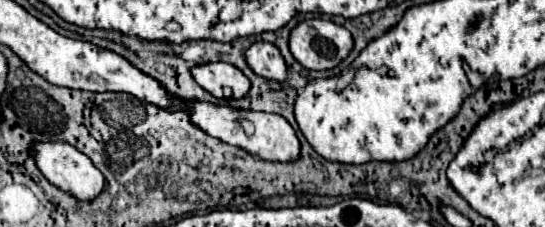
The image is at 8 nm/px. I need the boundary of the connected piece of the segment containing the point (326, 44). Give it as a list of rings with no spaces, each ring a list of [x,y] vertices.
[[[326,19],[302,21],[290,33],[294,59],[312,71],[326,71],[340,65],[354,47],[352,33]]]

